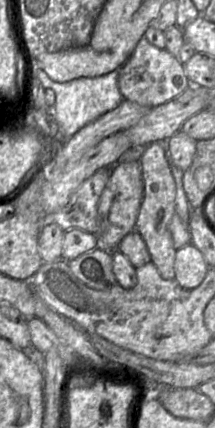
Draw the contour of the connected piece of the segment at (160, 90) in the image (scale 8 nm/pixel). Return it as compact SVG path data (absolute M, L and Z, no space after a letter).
M144 35L128 60L118 69L117 82L124 100L130 100L149 108L174 99L192 84L182 62L166 49L151 45Z

